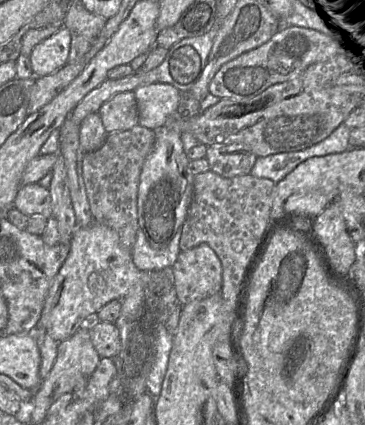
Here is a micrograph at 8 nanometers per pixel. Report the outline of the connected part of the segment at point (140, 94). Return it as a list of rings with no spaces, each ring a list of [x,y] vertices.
[[[152,83],[134,90],[139,125],[159,129],[177,116],[182,92],[171,84]]]

